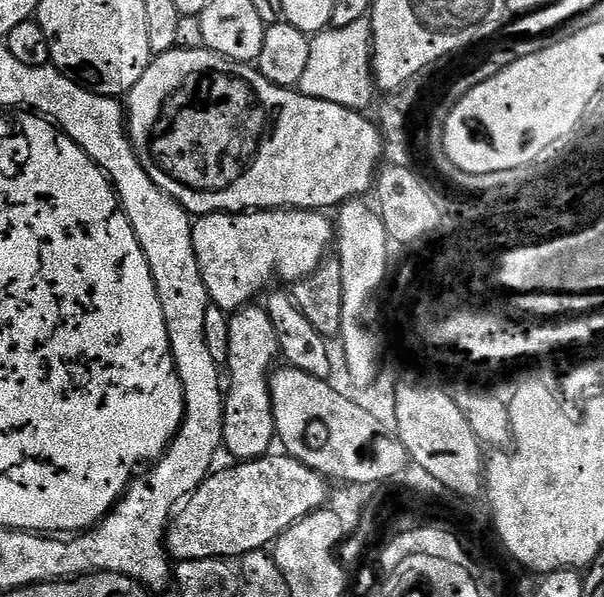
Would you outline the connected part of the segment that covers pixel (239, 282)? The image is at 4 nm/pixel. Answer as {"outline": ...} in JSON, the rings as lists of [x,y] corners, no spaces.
{"outline":[[[290,208],[196,217],[191,235],[208,299],[222,310],[234,312],[254,303],[255,297],[268,289],[267,281],[274,274],[280,274],[288,284],[308,278],[325,261],[327,245],[333,242],[333,222],[327,217],[318,210]]]}

